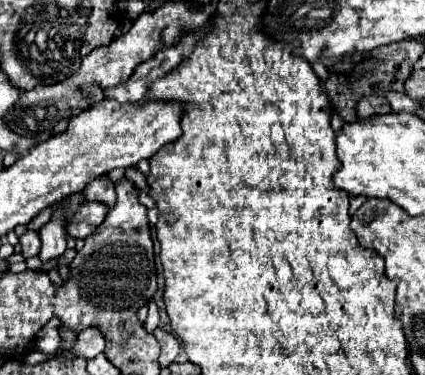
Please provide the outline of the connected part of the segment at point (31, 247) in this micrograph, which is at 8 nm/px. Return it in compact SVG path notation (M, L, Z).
M26 231L22 237L20 237L20 245L22 245L22 255L24 259L30 259L30 257L36 257L38 251L40 251L40 237L36 231Z

